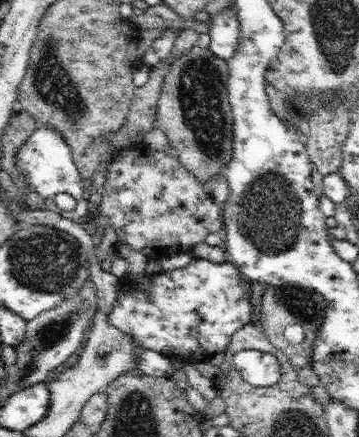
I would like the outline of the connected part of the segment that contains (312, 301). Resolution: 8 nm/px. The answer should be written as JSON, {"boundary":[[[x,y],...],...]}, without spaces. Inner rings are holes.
{"boundary":[[[268,287],[262,295],[262,319],[260,328],[270,342],[287,355],[291,365],[299,370],[312,360],[312,347],[317,339],[319,328],[326,316],[327,302],[322,295],[302,287]]]}

